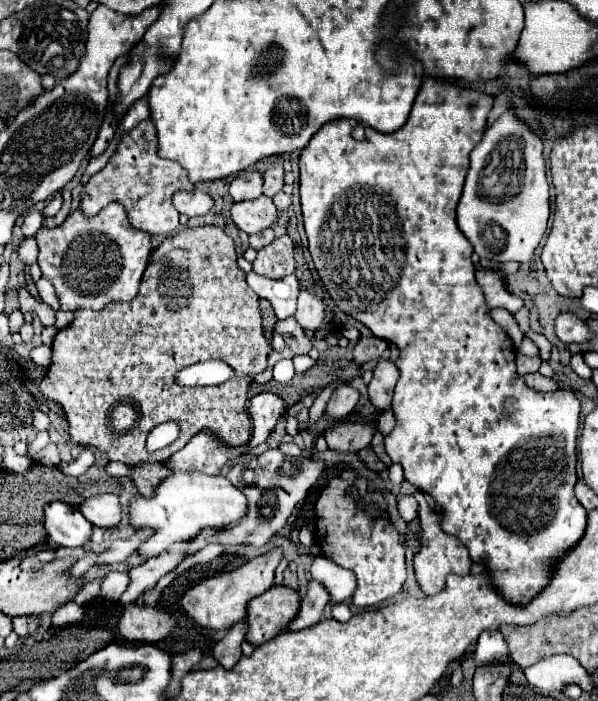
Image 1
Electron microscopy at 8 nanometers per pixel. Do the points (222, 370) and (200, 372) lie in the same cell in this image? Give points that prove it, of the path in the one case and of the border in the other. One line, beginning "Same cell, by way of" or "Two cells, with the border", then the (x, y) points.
Same cell, by way of (211, 372)

